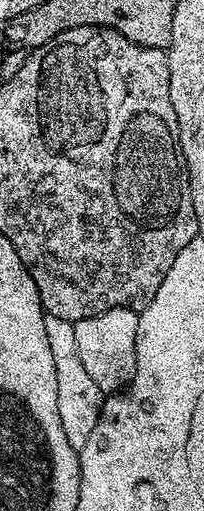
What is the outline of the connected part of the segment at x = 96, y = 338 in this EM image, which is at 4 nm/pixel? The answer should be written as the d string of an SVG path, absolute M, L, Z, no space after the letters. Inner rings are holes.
M114 308L105 310L93 318L74 321L77 354L81 358L81 366L85 366L85 371L105 394L114 394L126 388L135 376L138 321L139 312L133 308Z

